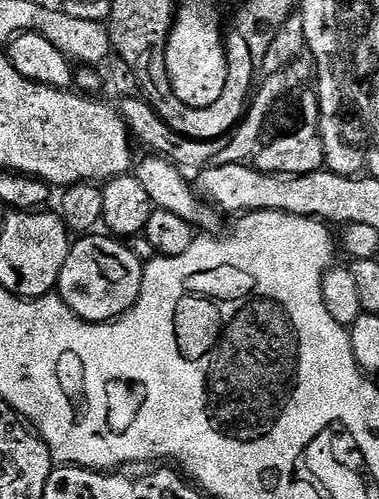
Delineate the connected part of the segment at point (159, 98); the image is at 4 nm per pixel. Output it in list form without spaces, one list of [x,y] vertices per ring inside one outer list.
[[[236,33],[230,35],[225,39],[227,49],[225,89],[221,97],[217,97],[217,101],[213,101],[213,105],[208,107],[190,107],[179,100],[177,93],[173,93],[167,76],[167,63],[159,63],[159,59],[155,59],[155,63],[143,63],[143,85],[139,89],[142,97],[147,98],[148,105],[156,111],[155,115],[160,122],[177,134],[184,135],[185,138],[212,140],[230,136],[240,124],[248,108],[253,88],[257,83],[257,77],[255,79],[257,66],[252,54],[249,53],[249,46],[245,45],[245,37]]]

